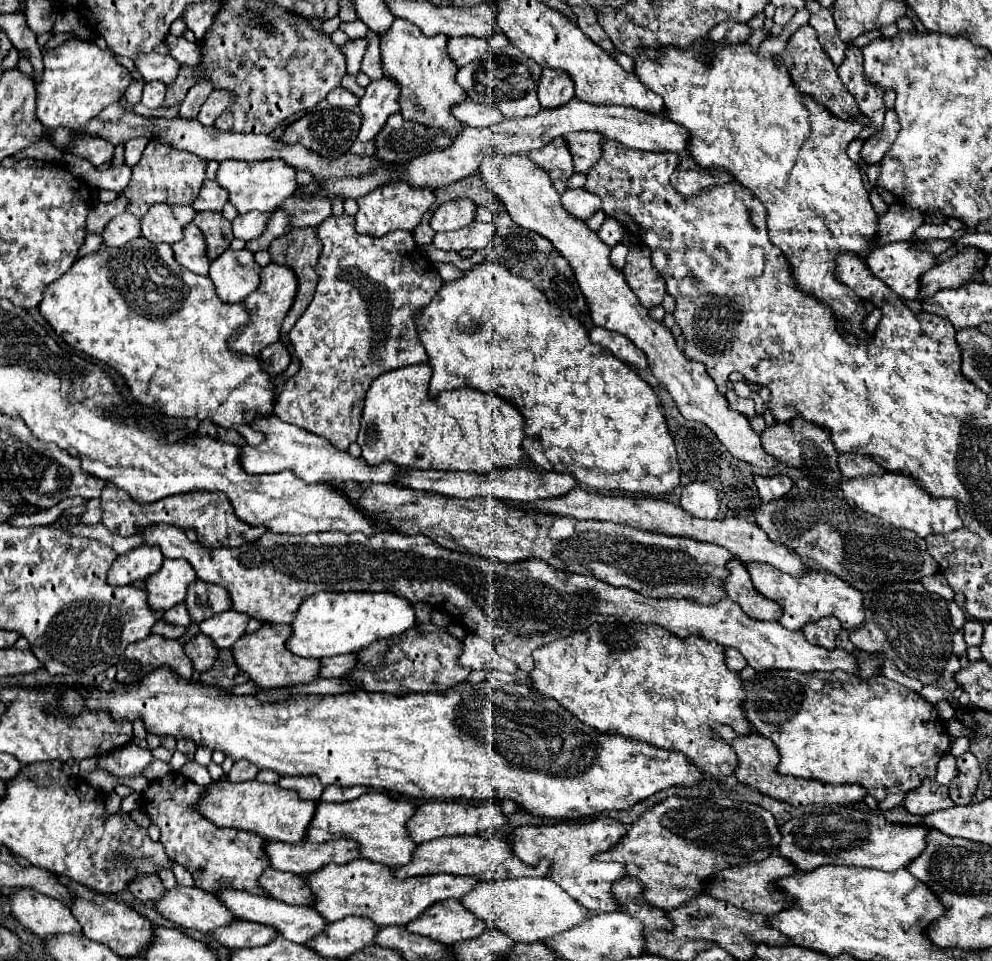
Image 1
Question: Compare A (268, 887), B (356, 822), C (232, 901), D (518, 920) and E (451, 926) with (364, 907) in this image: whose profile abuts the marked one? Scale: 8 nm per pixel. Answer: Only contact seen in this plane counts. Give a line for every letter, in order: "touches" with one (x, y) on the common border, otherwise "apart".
A: touches (309, 890)
B: touches (377, 862)
C: touches (319, 913)
D: touches (469, 890)
E: touches (430, 906)

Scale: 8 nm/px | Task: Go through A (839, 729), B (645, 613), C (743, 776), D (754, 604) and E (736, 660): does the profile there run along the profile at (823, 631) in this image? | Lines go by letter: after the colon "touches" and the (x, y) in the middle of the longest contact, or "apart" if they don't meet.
A: apart
B: touches (815, 644)
C: apart
D: apart
E: apart

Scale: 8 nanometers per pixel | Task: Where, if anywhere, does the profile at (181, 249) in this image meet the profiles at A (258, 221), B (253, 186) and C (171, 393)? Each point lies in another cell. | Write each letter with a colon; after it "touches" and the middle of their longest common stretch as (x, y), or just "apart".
A: apart
B: apart
C: touches (183, 267)

